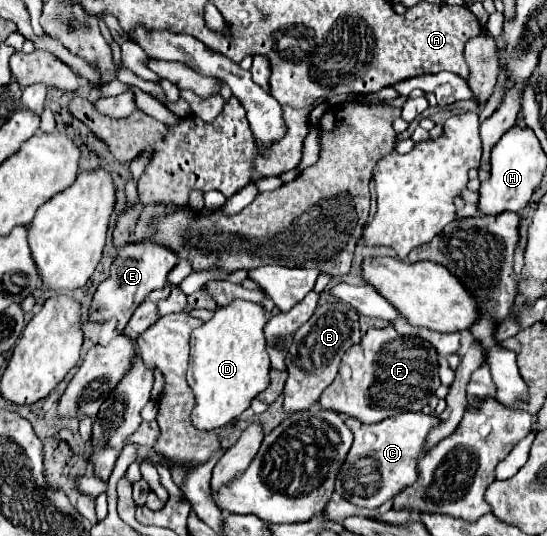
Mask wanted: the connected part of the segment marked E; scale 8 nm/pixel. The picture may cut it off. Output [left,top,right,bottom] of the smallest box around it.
[94,243,178,331]

